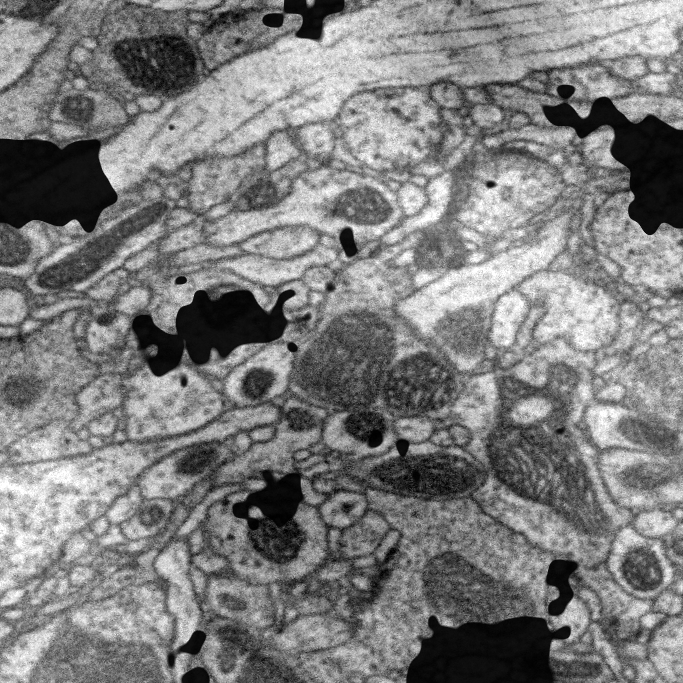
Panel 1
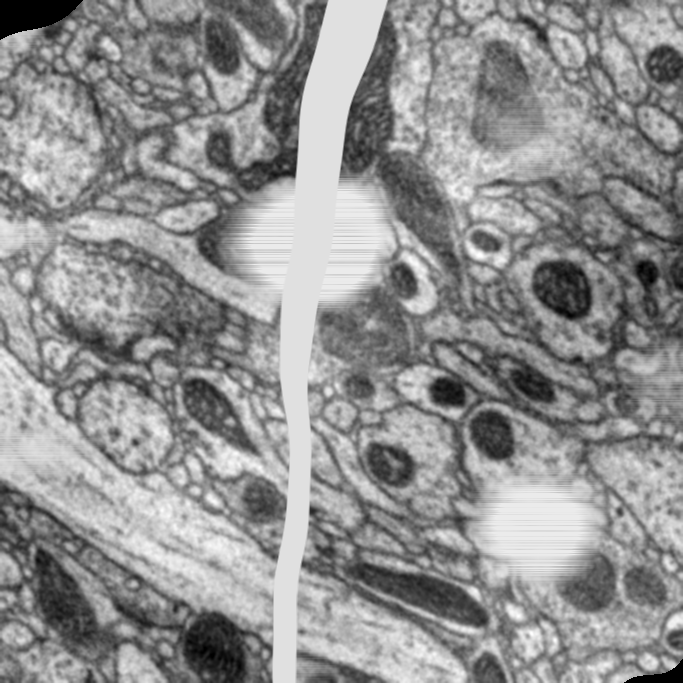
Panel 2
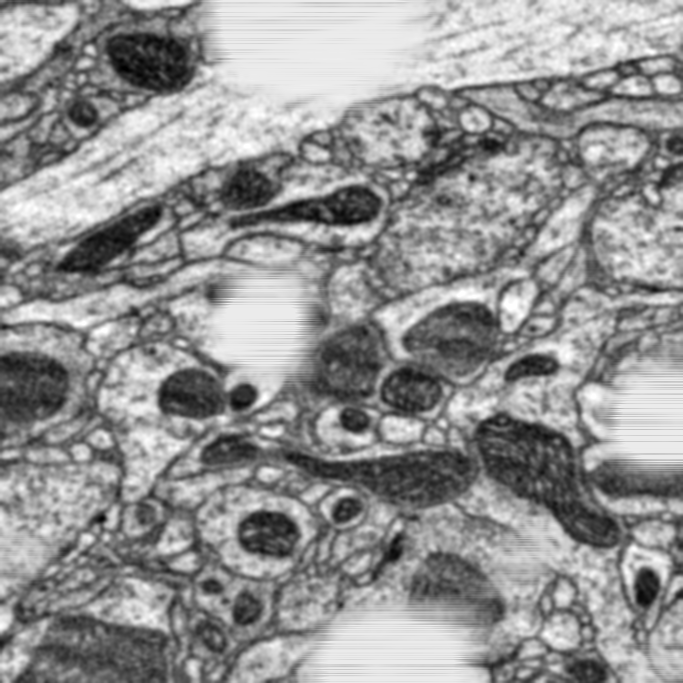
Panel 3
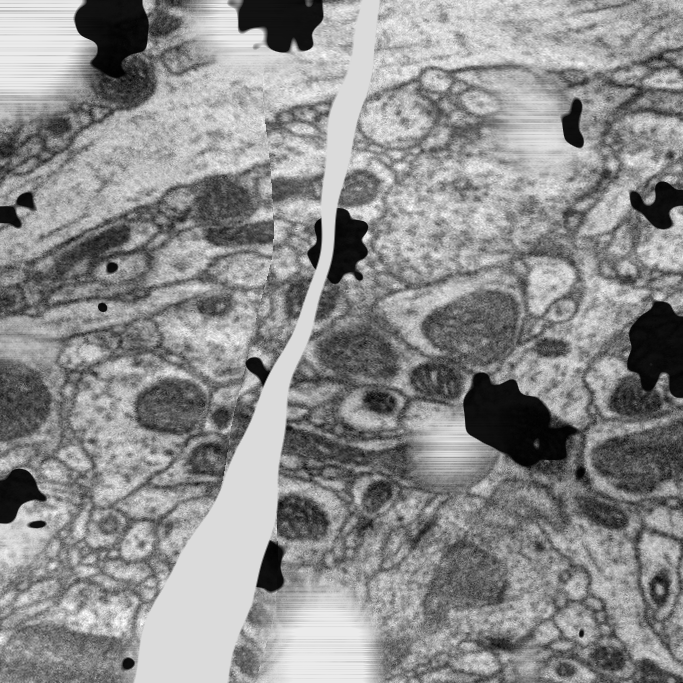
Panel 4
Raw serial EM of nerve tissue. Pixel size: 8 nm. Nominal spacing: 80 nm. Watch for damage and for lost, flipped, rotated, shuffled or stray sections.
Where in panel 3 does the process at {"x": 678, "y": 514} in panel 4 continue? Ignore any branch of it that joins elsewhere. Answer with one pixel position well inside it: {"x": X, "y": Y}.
{"x": 652, "y": 533}

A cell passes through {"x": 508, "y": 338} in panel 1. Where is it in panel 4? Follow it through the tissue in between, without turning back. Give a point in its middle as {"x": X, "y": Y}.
{"x": 550, "y": 279}

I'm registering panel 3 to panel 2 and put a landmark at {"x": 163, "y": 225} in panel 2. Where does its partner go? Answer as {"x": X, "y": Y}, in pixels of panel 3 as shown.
{"x": 518, "y": 286}

